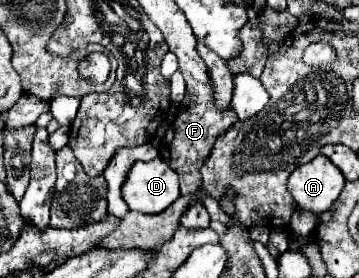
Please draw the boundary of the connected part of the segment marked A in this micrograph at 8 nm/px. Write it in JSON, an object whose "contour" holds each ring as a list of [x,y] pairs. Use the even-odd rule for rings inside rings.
{"contour":[[[317,155],[313,161],[297,167],[287,181],[287,189],[297,207],[319,215],[333,205],[343,185],[343,173],[323,155]]]}

